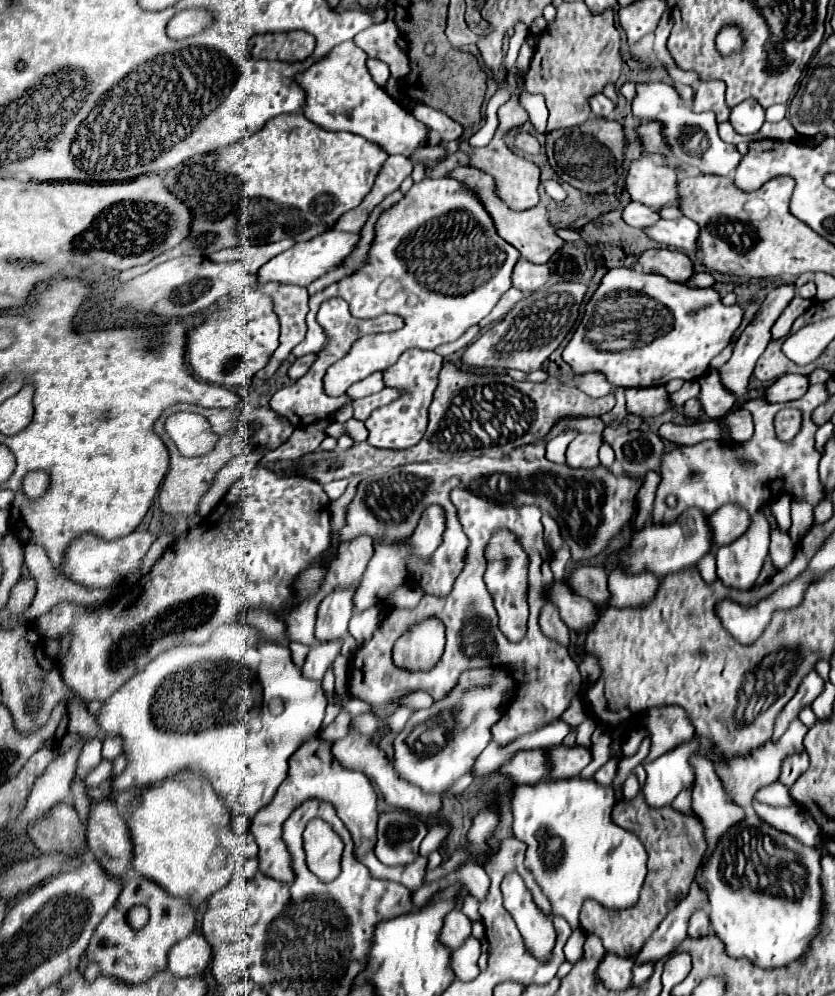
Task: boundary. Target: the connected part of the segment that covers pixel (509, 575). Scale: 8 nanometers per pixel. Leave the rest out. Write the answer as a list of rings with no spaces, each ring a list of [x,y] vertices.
[[[499,530],[487,544],[487,590],[495,600],[495,610],[499,614],[499,630],[509,638],[509,642],[523,640],[527,632],[527,554],[519,546],[515,534],[509,530]]]

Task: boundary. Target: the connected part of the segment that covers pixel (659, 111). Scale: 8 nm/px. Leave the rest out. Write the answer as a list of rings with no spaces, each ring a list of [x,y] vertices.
[[[639,82],[635,86],[637,94],[631,100],[633,114],[641,120],[661,120],[665,124],[663,132],[665,138],[673,150],[673,154],[679,158],[679,162],[699,168],[703,174],[715,174],[715,176],[731,176],[735,168],[741,162],[741,154],[733,144],[725,144],[717,134],[717,122],[713,112],[701,112],[695,114],[691,108],[681,106],[681,100],[673,86],[667,86],[663,82]]]

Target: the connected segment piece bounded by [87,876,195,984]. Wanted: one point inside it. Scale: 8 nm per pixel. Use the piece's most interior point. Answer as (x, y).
(133, 956)

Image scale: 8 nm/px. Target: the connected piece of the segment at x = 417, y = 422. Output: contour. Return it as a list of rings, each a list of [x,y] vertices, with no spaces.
[[[411,348],[397,360],[397,364],[393,364],[391,368],[383,372],[385,386],[399,390],[401,396],[395,402],[371,412],[371,416],[365,420],[365,428],[369,430],[367,442],[371,446],[405,450],[405,448],[415,446],[423,438],[427,430],[427,410],[431,406],[435,386],[439,384],[441,364],[443,364],[443,358],[439,354],[429,352],[429,350]]]

